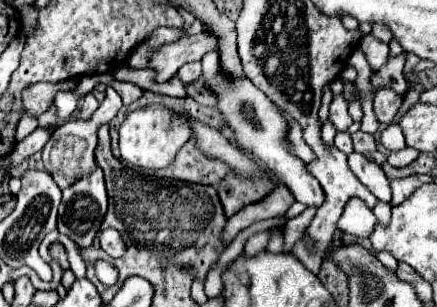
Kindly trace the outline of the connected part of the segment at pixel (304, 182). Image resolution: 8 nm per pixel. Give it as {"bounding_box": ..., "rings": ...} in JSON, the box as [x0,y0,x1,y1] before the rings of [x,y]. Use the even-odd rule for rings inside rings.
{"bounding_box":[201,52,325,208],"rings":[[[205,52],[201,58],[201,64],[203,64],[203,78],[207,78],[207,82],[215,88],[217,98],[219,98],[219,110],[221,110],[223,118],[227,120],[227,124],[233,128],[237,142],[243,148],[251,150],[257,158],[261,158],[265,168],[279,182],[289,186],[289,190],[293,192],[297,202],[319,208],[325,202],[325,192],[319,186],[319,182],[305,170],[305,162],[289,152],[289,144],[285,138],[287,122],[283,120],[281,110],[273,102],[269,102],[265,98],[265,94],[261,94],[261,90],[257,90],[247,78],[245,78],[245,82],[241,82],[241,86],[233,86],[233,90],[221,90],[221,86],[217,86],[217,80],[213,78],[213,70],[217,70],[217,54],[215,52]]]}

